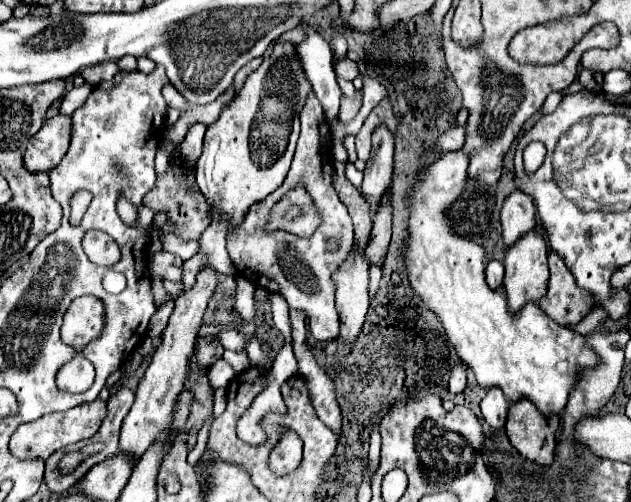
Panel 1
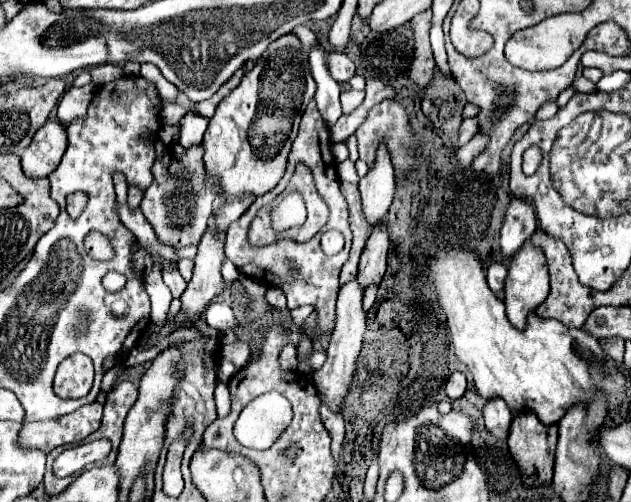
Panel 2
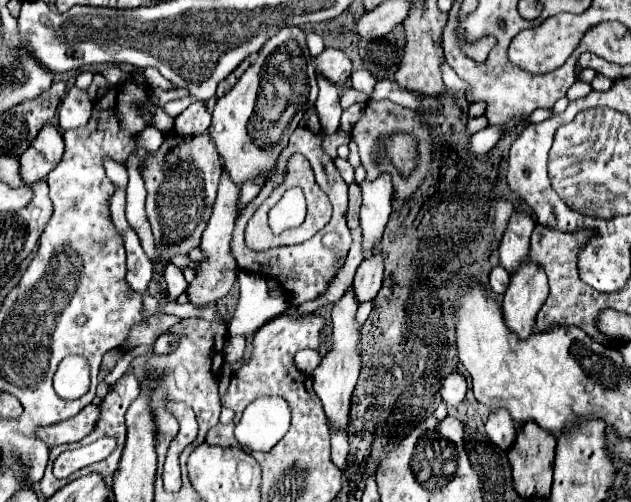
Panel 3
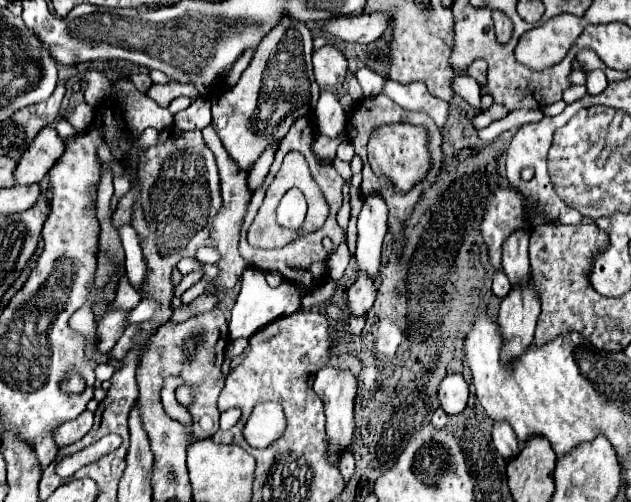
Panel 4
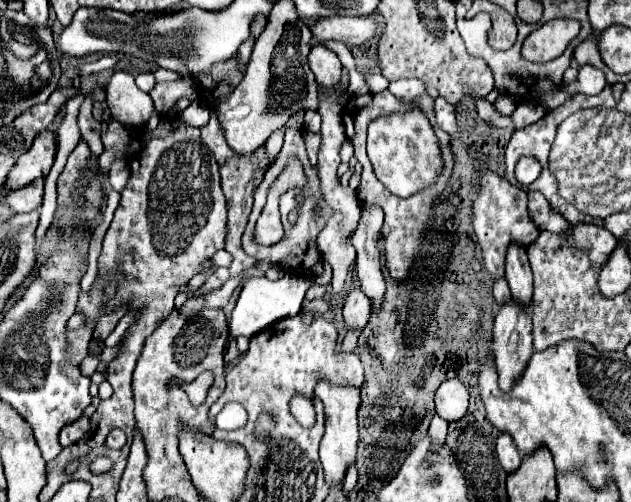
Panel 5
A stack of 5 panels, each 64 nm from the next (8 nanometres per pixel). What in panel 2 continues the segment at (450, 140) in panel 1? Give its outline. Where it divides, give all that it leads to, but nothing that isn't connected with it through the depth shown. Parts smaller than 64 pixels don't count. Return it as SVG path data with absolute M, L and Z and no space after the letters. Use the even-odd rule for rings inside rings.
M468 118L462 122L462 128L460 128L460 136L458 136L458 146L462 146L464 142L468 142L476 132L478 132L478 118Z

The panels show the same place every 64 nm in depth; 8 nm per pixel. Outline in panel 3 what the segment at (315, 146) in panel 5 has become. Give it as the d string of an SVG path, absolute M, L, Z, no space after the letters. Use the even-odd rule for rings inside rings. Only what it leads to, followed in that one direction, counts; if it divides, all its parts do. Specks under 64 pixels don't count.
M337 132L331 135L325 135L322 148L333 159L337 157L337 149L339 146L348 144L351 140L350 134Z

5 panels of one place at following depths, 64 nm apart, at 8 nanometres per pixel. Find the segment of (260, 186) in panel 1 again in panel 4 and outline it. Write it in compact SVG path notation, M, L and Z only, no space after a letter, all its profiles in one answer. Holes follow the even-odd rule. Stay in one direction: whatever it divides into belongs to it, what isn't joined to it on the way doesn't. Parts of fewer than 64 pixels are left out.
M288 16L280 18L276 28L272 28L272 32L268 32L256 46L254 58L240 76L238 84L212 98L212 126L218 132L224 148L240 168L252 168L268 144L272 144L274 140L282 140L298 118L314 112L318 102L318 84L312 72L312 40L314 36L304 22L292 20Z

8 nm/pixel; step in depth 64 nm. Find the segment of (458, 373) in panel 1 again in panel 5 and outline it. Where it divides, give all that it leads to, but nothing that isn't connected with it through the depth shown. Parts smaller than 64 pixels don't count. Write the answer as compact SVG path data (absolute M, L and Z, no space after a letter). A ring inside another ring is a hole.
M452 378L440 384L436 390L436 414L446 422L460 420L468 410L468 390L460 384L460 380Z

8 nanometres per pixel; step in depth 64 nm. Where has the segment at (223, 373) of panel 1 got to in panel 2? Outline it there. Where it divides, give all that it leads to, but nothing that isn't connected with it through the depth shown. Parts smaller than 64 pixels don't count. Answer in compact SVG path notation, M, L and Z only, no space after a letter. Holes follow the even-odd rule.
M220 360L218 362L218 382L230 380L234 372L236 372L236 366L232 362L228 362L228 360Z

